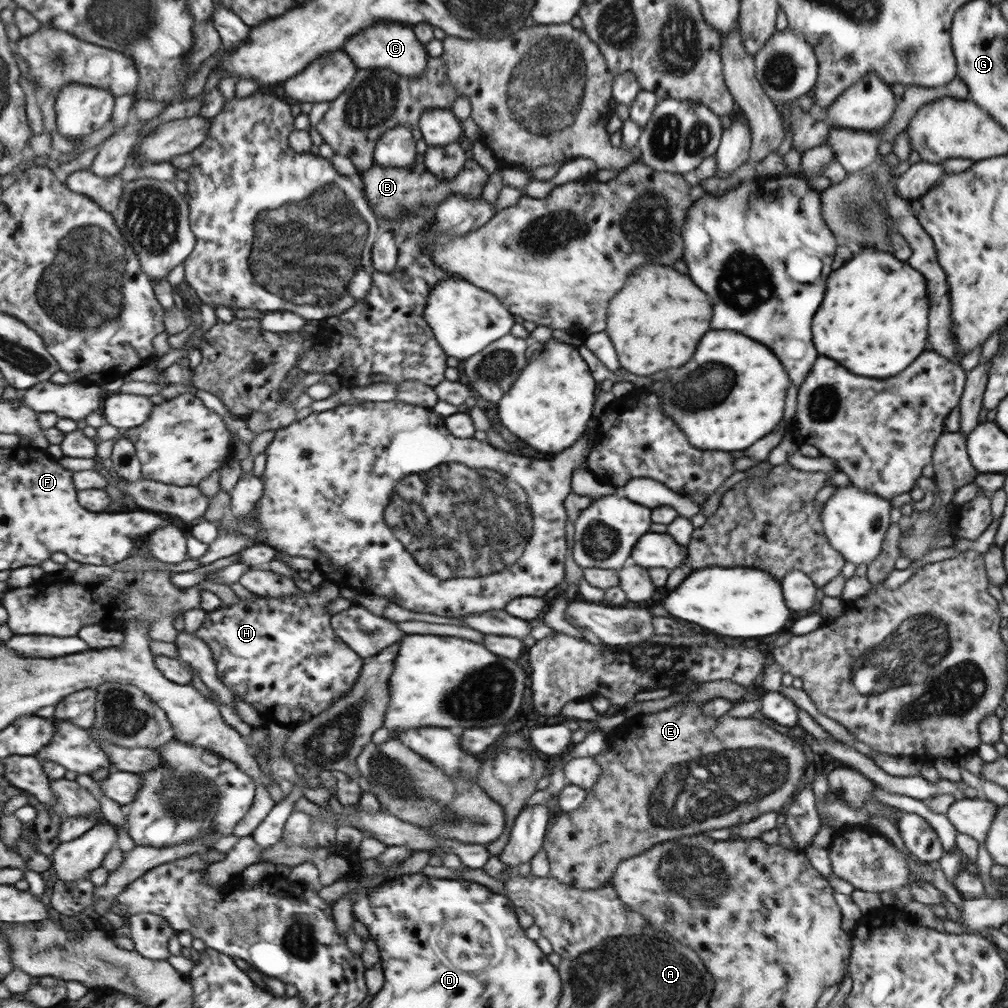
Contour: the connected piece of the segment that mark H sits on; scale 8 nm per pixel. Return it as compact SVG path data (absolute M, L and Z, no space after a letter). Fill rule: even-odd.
M324 583L315 593L292 596L294 600L262 597L242 600L231 606L222 604L206 615L202 626L195 632L212 647L218 661L219 677L235 694L249 703L269 721L277 720L295 728L312 722L330 710L338 701L351 693L360 680L364 658L339 635L333 626L333 615L328 604L340 598L337 584Z

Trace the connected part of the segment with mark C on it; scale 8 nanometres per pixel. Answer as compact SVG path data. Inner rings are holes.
M380 21L361 30L360 34L347 43L344 51L352 56L359 69L389 69L408 78L419 78L427 70L430 57L425 44L419 42L412 26L395 21Z

